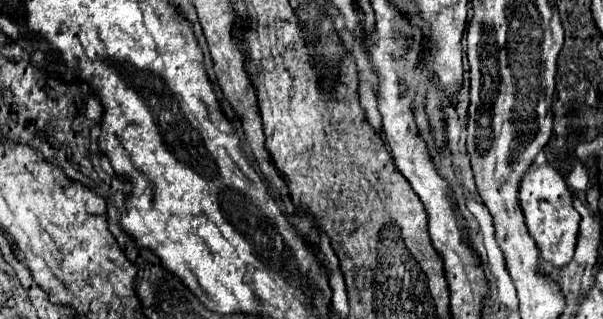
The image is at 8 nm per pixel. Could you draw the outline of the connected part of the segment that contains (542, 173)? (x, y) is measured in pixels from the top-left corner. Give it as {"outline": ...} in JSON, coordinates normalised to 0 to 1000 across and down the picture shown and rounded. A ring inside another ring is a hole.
{"outline":[[[886,517],[866,555],[859,624],[872,680],[876,724],[896,781],[896,806],[919,837],[942,831],[949,818],[955,755],[959,755],[962,668],[949,649],[949,605],[935,555],[912,517],[896,517],[896,524]]]}

